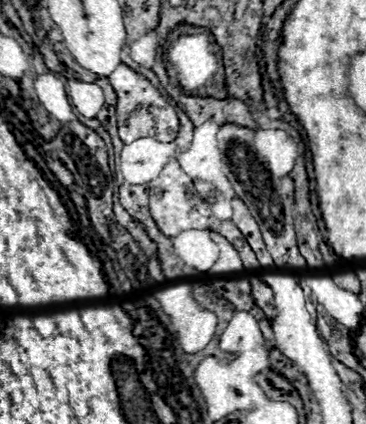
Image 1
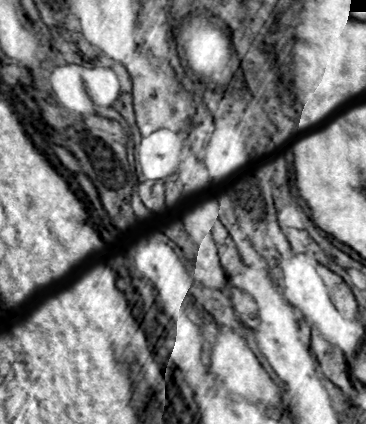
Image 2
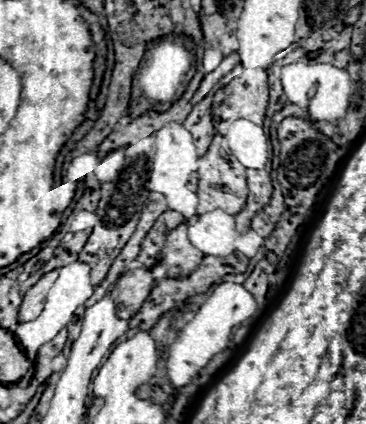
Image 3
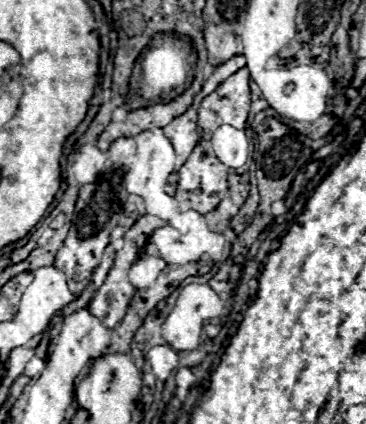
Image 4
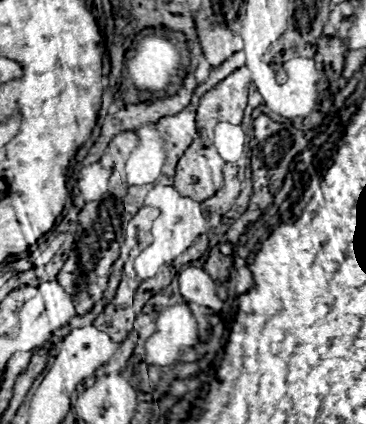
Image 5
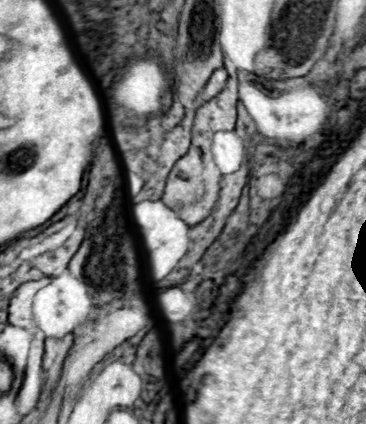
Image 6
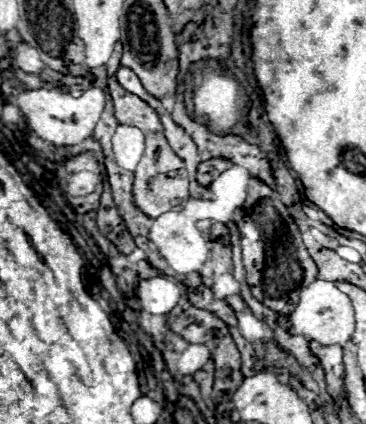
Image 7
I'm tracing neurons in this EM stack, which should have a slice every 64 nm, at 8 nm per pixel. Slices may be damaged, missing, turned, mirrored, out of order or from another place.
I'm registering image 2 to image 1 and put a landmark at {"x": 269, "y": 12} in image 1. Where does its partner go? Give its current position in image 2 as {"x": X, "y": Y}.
{"x": 286, "y": 8}

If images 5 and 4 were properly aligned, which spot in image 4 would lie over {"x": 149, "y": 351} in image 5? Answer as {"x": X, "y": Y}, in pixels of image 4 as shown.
{"x": 156, "y": 359}

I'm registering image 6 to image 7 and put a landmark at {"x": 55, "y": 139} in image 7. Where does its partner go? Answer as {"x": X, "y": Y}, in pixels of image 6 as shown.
{"x": 297, "y": 140}

